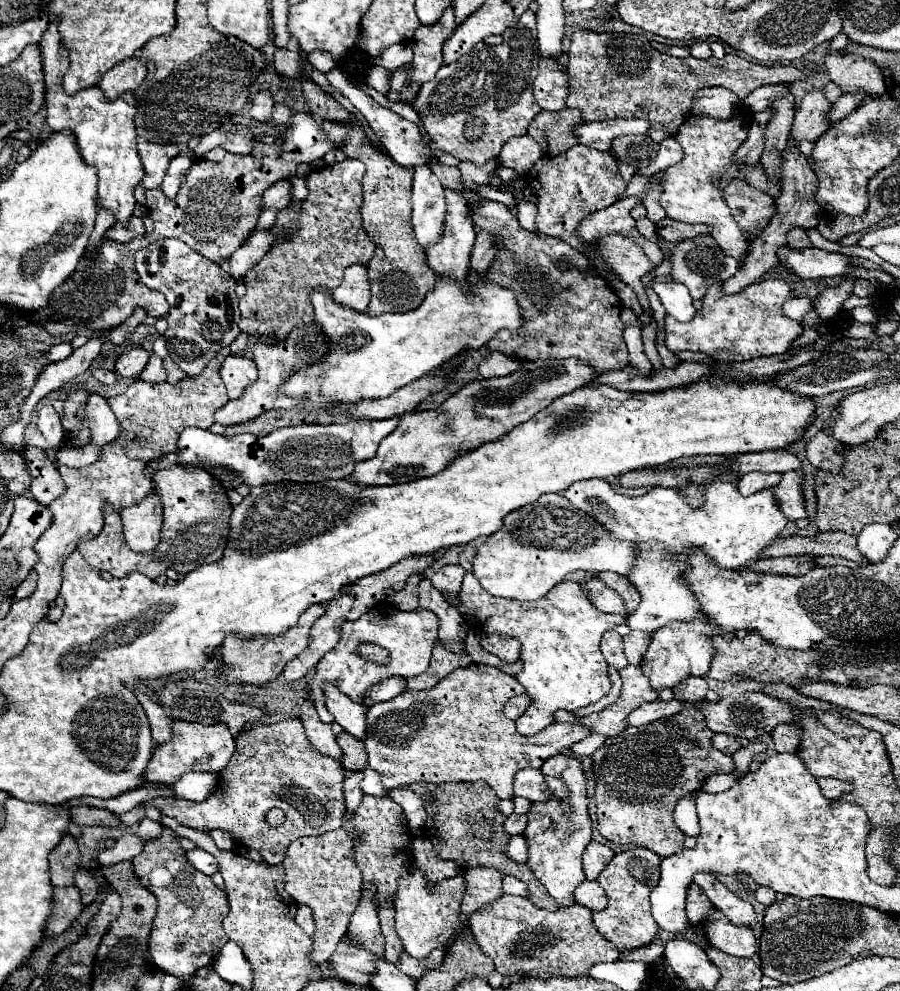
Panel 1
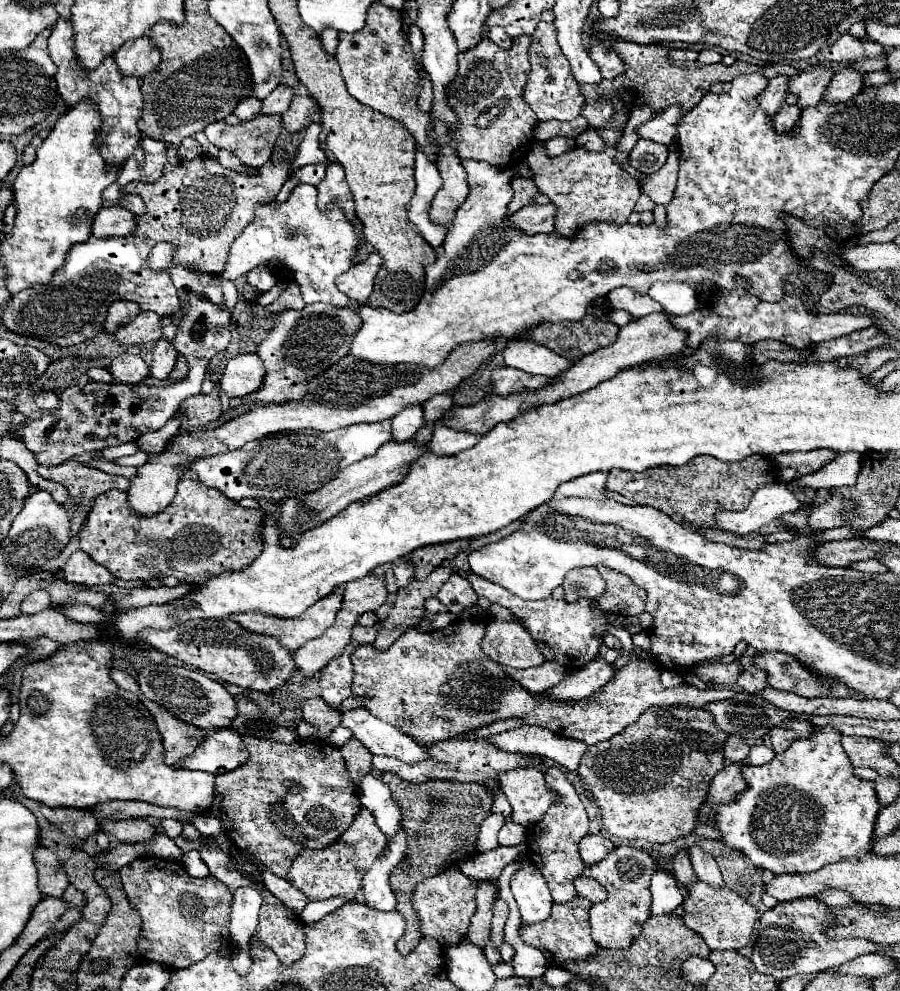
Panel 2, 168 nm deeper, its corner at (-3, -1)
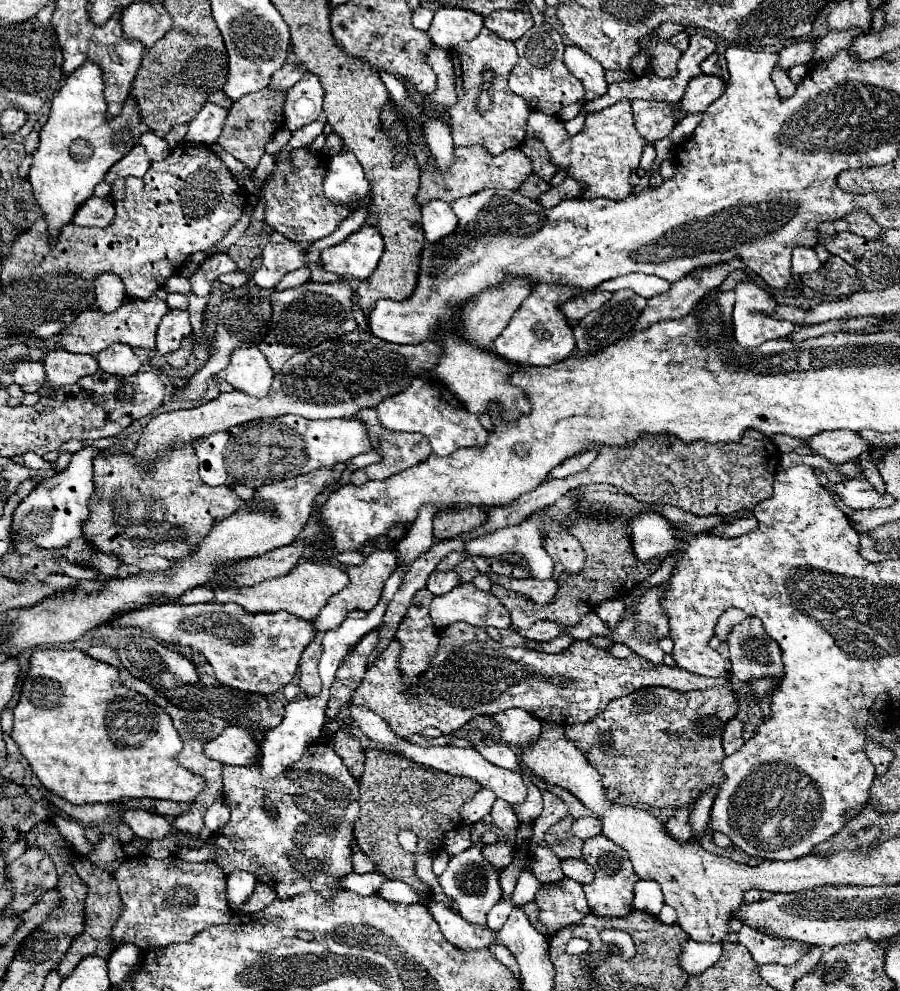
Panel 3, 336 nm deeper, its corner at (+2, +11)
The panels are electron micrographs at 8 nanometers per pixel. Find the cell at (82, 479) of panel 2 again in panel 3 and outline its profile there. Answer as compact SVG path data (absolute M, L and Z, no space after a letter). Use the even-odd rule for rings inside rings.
M32 452L24 454L22 460L24 460L24 466L28 466L28 468L44 468L44 470L52 470L52 468L56 466L54 462L46 462L42 456L36 456L36 454L32 454Z

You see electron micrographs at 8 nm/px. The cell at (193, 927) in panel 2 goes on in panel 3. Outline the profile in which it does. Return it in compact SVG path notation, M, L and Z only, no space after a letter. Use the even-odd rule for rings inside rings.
M140 854L126 858L114 872L114 878L126 906L112 932L118 944L130 942L142 952L150 952L152 948L166 948L192 940L202 930L214 924L226 924L232 918L224 894L226 874L216 862L192 864L178 856L156 860Z

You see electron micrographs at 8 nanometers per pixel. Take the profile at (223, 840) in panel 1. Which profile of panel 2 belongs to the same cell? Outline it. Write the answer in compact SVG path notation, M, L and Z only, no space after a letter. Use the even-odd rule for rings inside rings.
M211 814L195 816L195 818L191 818L189 822L191 822L203 836L217 836L217 834L221 834L221 830L223 830L221 820L217 820L217 818L211 816Z

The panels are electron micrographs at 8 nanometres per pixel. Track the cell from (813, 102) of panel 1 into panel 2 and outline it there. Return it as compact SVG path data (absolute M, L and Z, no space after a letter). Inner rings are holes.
M847 64L833 76L833 82L829 84L829 92L825 92L823 100L845 102L861 90L863 90L863 74L855 66Z

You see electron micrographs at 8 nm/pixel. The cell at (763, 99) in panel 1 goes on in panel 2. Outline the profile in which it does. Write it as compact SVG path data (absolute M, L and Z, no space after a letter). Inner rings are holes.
M817 62L809 70L793 76L793 80L789 82L789 92L799 96L797 106L803 110L807 106L819 104L823 100L823 94L827 90L827 86L831 84L833 74L835 72L829 66Z

